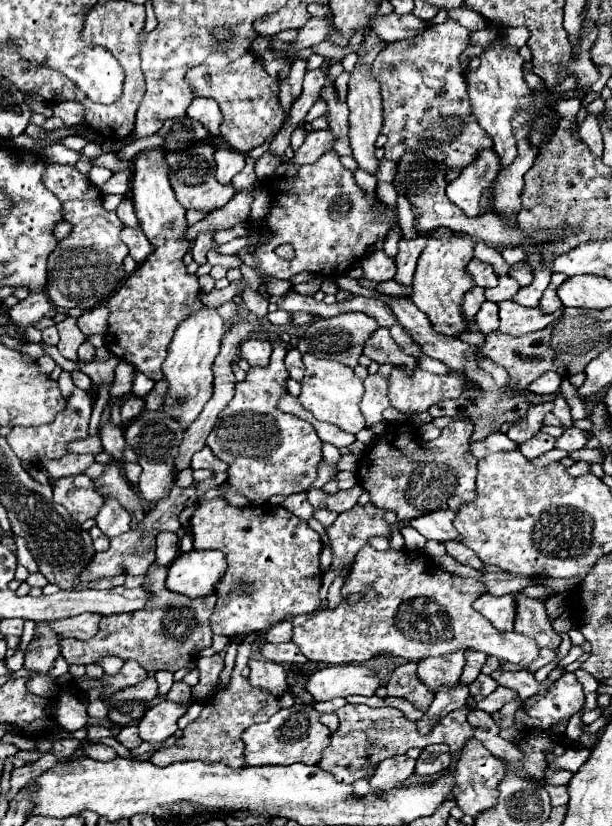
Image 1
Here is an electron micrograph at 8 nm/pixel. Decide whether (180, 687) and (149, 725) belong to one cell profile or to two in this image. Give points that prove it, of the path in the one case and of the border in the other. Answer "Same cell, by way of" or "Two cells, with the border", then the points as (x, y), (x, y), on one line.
Two cells, with the border (166, 700), (179, 703), (183, 706), (188, 706)

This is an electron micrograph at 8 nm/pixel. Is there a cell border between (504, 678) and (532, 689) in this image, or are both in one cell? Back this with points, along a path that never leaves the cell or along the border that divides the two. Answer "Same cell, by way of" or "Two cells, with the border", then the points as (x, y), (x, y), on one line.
Same cell, by way of (531, 690)

